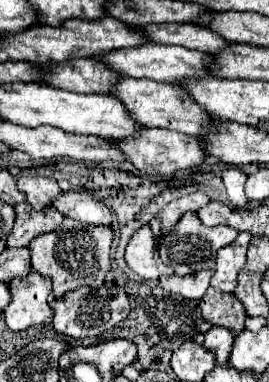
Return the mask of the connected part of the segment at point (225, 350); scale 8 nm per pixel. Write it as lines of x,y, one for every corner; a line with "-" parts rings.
216,326
216,328
210,328
206,332
204,346
216,354
216,364
218,366
226,366
228,358
230,358
230,352
232,352
232,342
234,342
232,332
228,328

